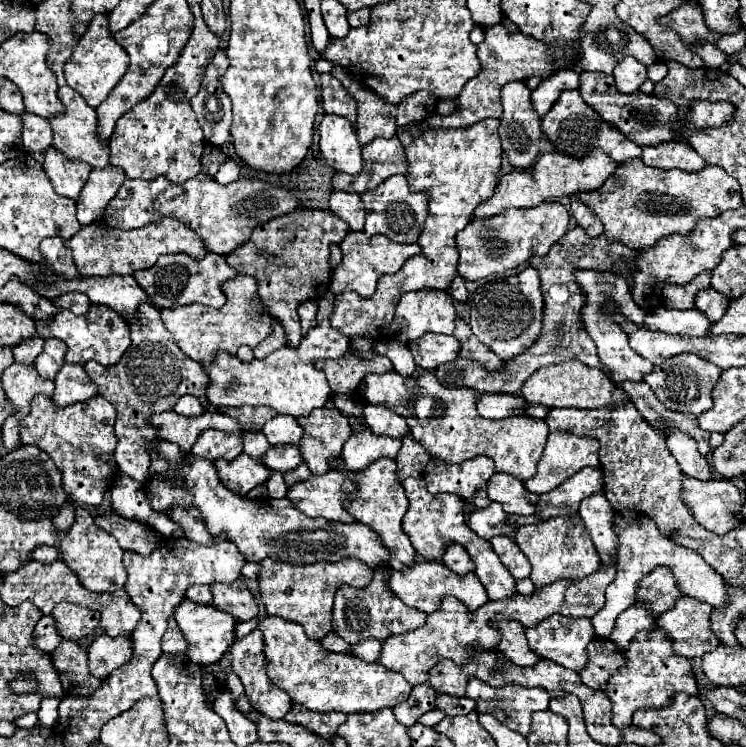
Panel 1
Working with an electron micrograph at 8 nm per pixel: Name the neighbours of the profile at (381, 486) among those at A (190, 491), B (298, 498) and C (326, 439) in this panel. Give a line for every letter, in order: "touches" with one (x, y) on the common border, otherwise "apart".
A: touches (377, 535)
B: touches (345, 475)
C: touches (334, 461)

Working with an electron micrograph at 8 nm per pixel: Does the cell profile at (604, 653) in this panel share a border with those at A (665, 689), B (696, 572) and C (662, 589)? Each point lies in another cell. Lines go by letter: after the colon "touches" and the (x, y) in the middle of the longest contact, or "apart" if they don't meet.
A: touches (617, 670)
B: touches (601, 637)
C: apart

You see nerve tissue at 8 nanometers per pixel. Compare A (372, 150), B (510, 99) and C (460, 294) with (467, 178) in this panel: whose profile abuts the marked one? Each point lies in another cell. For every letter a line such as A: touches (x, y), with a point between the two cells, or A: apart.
A: touches (403, 151)
B: touches (499, 137)
C: touches (451, 282)

